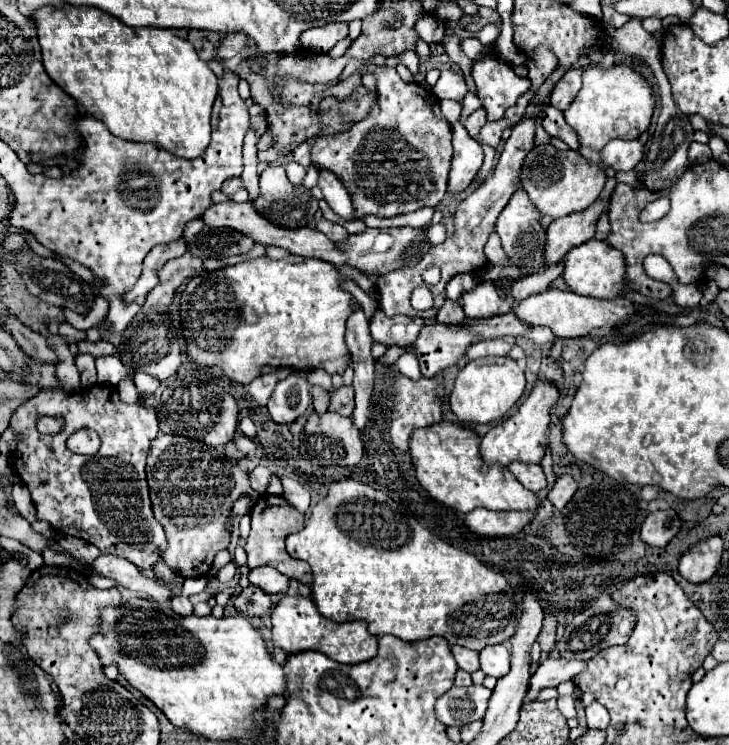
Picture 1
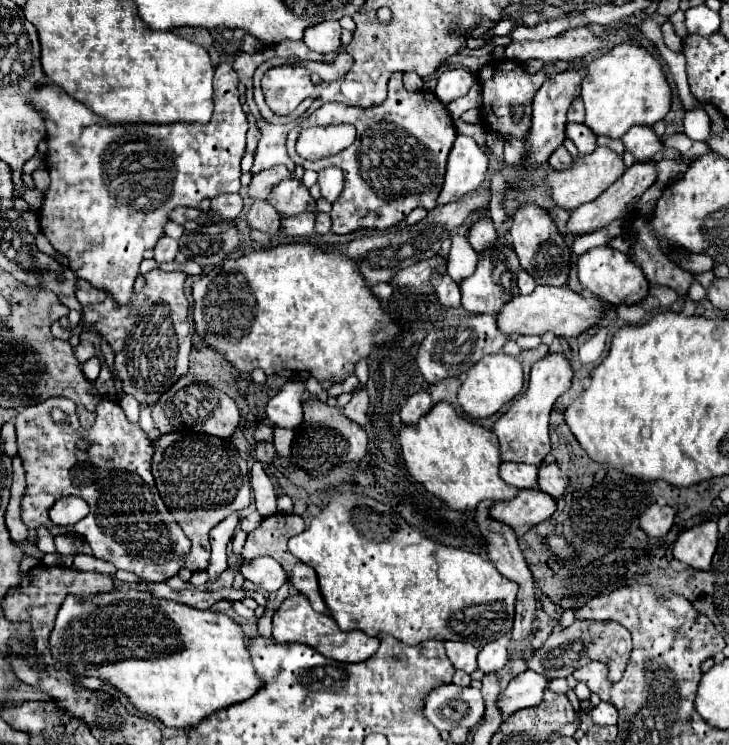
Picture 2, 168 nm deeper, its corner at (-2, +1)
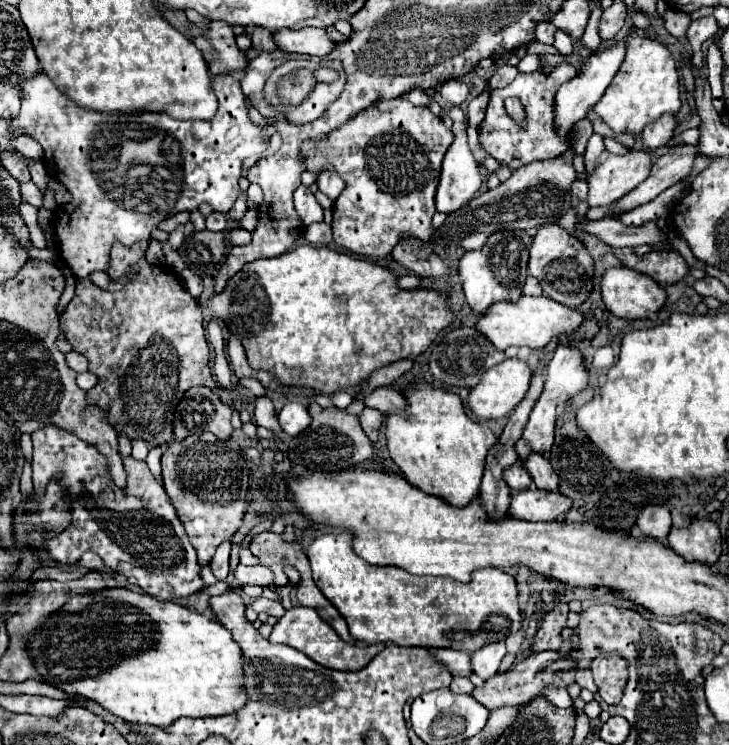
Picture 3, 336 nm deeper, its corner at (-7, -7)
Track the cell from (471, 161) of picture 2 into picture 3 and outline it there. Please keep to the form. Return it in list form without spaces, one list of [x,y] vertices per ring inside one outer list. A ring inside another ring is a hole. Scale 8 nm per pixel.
[[[453,106],[450,109],[443,109],[441,117],[448,116],[453,120],[452,131],[454,133],[454,142],[448,148],[444,160],[442,160],[442,172],[440,172],[440,184],[436,190],[436,210],[438,212],[456,212],[458,208],[462,208],[468,200],[474,198],[474,194],[480,190],[482,184],[482,176],[480,176],[480,166],[476,164],[468,142],[466,142],[466,127],[463,124],[465,117],[464,112],[459,106]]]

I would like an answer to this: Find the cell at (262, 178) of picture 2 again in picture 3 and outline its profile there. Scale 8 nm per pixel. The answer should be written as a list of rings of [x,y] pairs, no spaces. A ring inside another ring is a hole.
[[[250,184],[246,196],[248,196],[248,208],[258,208],[260,206],[260,202],[262,202],[262,190],[260,190],[258,184]]]

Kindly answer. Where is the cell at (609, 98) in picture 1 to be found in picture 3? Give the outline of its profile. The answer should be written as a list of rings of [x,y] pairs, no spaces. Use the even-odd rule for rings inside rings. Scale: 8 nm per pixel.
[[[630,38],[622,68],[606,88],[604,98],[594,106],[594,112],[616,132],[642,132],[648,122],[654,122],[664,112],[676,114],[680,110],[680,78],[676,60],[670,50],[648,38]]]

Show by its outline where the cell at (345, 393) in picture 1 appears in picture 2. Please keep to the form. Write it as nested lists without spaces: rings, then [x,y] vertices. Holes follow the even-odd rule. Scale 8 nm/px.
[[[359,388],[359,390],[353,392],[353,398],[343,408],[343,414],[347,418],[351,418],[353,422],[357,422],[359,426],[365,426],[367,424],[367,408],[369,408],[367,392],[363,388]]]

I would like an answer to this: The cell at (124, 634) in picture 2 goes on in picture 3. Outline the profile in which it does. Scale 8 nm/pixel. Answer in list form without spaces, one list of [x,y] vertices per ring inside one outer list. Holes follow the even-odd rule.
[[[114,590],[112,596],[110,592],[100,594],[100,598],[96,596],[96,592],[92,594],[80,594],[80,596],[72,596],[60,610],[52,612],[42,626],[30,636],[28,640],[28,650],[30,650],[30,658],[40,674],[40,678],[46,684],[56,686],[62,692],[68,694],[78,694],[84,696],[88,700],[98,702],[100,706],[104,706],[106,710],[110,710],[112,714],[120,716],[126,722],[134,722],[134,724],[152,724],[158,728],[166,728],[170,726],[170,722],[178,720],[180,716],[188,716],[188,718],[204,718],[204,716],[222,716],[222,714],[230,714],[234,710],[238,710],[240,706],[244,706],[248,702],[248,696],[244,692],[244,674],[242,674],[242,660],[240,660],[240,646],[232,640],[232,634],[216,620],[208,618],[206,614],[196,612],[194,608],[186,608],[174,602],[162,602],[156,600],[148,594],[134,594],[128,590]]]

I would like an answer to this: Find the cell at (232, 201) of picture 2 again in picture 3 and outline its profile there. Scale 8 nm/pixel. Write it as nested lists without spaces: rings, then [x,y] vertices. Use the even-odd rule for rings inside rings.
[[[212,212],[210,216],[206,216],[206,230],[214,230],[214,232],[224,232],[228,228],[228,218],[222,212]]]

